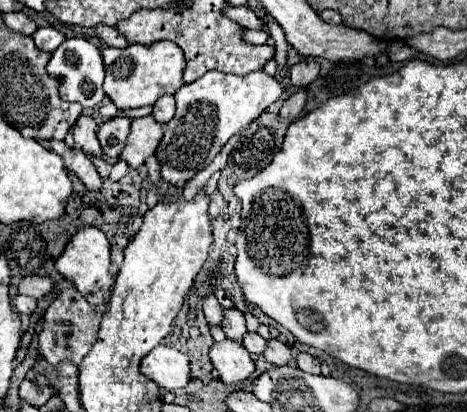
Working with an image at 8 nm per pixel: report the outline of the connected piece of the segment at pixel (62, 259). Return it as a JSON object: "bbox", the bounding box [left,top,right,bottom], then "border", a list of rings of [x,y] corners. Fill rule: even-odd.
{"bbox":[56,227,114,307],"border":[[[96,227],[78,229],[78,233],[66,245],[64,253],[58,257],[56,269],[64,279],[74,283],[74,287],[84,295],[84,299],[90,305],[104,307],[108,303],[104,291],[112,289],[114,275],[112,275],[112,261],[110,261],[110,243],[100,229],[96,229]]]}

